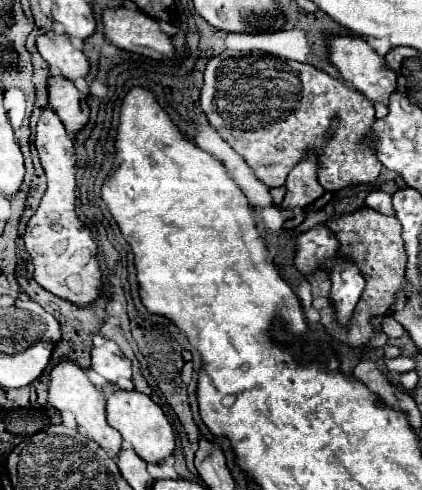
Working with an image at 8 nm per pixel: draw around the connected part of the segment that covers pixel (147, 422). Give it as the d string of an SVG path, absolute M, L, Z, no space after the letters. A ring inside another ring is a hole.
M114 391L108 399L106 399L106 411L108 411L108 421L114 429L120 431L122 439L126 443L132 445L132 449L150 463L158 463L164 457L172 455L174 451L174 433L172 427L166 419L166 415L162 413L162 409L144 393L138 391Z

